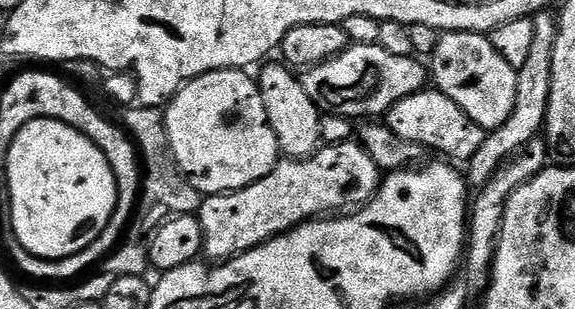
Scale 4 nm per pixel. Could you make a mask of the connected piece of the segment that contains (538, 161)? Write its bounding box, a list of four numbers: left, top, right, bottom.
[465,139,548,290]

